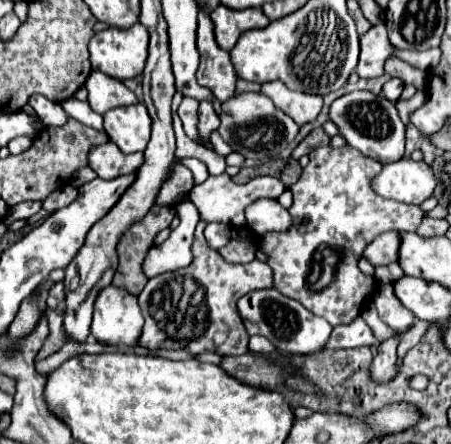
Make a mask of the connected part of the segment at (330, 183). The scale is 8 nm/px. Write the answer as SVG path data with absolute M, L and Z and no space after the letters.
M345 145L341 149L335 147L313 149L309 153L309 159L311 161L303 169L299 181L291 185L293 193L293 205L289 207L289 213L293 217L291 229L287 229L287 233L275 233L275 237L271 237L271 233L263 233L261 235L263 245L257 245L257 249L267 255L267 263L273 269L273 287L279 293L297 299L317 317L327 319L333 327L347 325L363 311L367 295L371 293L373 287L373 281L365 277L357 267L369 241L373 241L377 235L385 231L415 231L425 213L417 205L395 203L379 197L371 189L371 181L381 173L383 163L365 157L351 145Z

